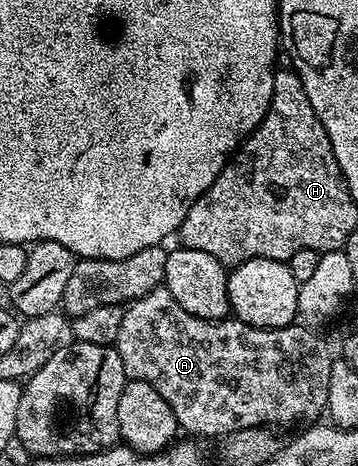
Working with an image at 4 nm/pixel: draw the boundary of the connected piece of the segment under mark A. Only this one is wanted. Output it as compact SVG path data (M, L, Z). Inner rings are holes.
M162 286L151 290L151 294L143 294L143 298L124 309L115 347L119 358L123 358L126 377L155 386L155 390L163 394L163 402L171 406L182 433L190 432L193 438L220 438L244 428L268 426L273 430L286 430L292 424L316 421L320 417L317 415L326 411L328 382L335 356L317 336L320 335L314 329L306 328L300 322L285 328L256 328L236 318L195 318L187 314Z

